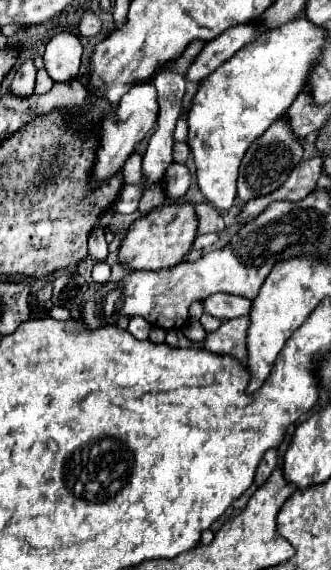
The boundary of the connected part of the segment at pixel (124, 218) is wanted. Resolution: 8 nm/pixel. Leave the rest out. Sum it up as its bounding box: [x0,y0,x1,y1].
[110,210,142,234]

